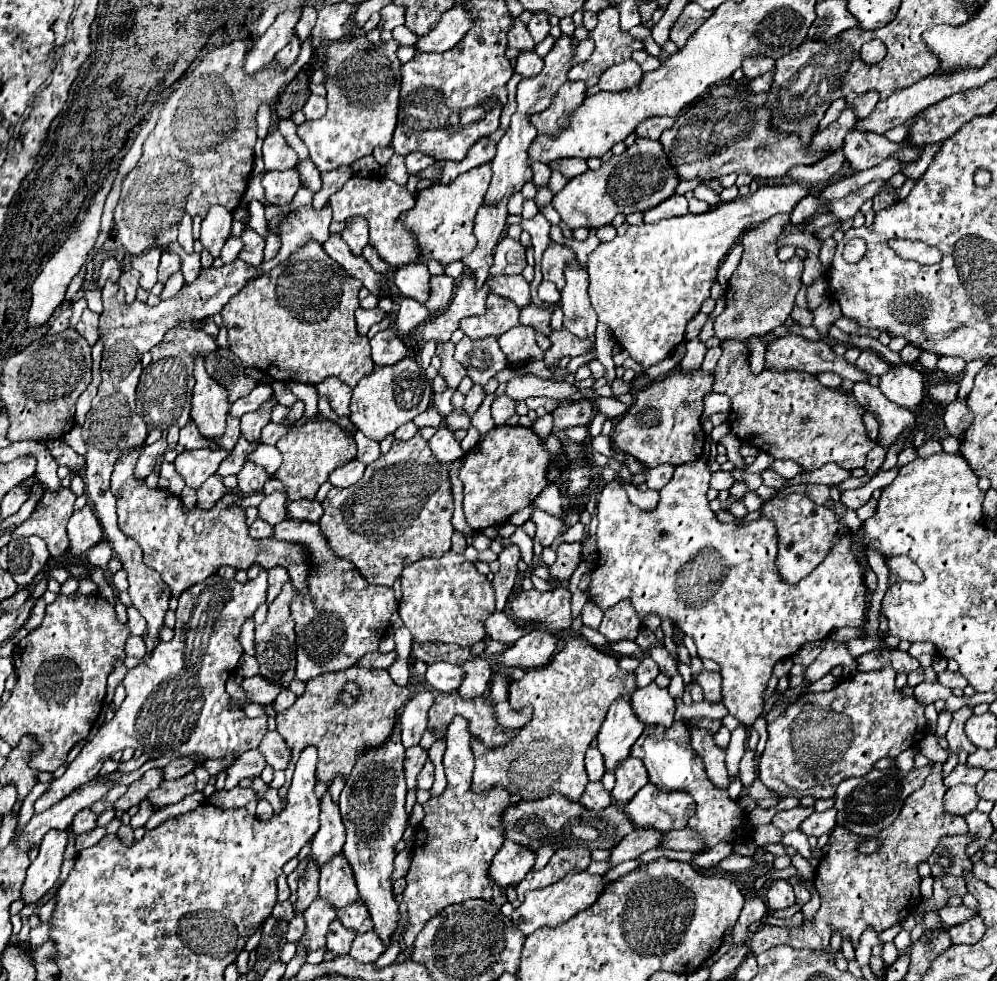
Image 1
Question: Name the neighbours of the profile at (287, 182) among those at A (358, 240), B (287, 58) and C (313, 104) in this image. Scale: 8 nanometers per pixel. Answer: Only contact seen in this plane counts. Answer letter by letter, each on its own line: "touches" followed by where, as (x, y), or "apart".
A: apart
B: apart
C: apart

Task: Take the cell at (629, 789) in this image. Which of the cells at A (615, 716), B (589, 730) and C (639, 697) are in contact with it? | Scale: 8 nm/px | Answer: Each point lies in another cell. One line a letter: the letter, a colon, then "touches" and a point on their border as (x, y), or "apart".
A: touches (621, 763)
B: apart
C: apart

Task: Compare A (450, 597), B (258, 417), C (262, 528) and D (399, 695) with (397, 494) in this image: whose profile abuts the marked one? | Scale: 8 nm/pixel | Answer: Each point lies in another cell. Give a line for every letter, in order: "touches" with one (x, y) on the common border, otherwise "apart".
A: touches (422, 558)
B: apart
C: apart
D: apart

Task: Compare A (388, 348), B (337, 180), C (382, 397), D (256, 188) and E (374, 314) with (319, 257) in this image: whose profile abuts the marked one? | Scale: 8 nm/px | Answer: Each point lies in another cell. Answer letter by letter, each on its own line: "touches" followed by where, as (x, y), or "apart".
A: touches (370, 353)
B: apart
C: touches (365, 377)
D: apart
E: touches (356, 324)

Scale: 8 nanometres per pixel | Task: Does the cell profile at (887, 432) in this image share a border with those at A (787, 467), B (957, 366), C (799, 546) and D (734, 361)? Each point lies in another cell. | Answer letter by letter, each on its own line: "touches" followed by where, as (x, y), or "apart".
A: apart
B: apart
C: apart
D: touches (857, 401)

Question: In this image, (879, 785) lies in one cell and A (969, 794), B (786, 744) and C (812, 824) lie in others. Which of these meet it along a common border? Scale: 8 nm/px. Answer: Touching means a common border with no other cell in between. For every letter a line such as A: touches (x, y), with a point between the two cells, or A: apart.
A: apart
B: touches (851, 777)
C: touches (836, 815)

